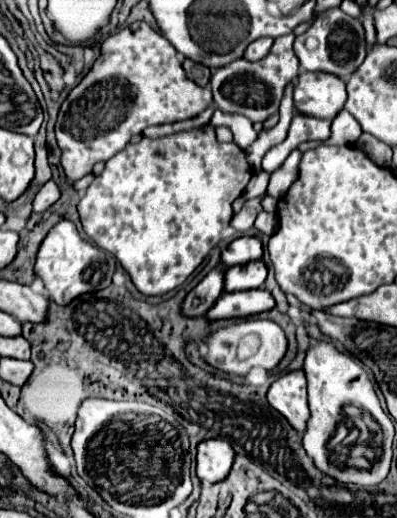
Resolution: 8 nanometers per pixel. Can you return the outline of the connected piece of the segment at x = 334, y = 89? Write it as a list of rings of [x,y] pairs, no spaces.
[[[299,73],[293,103],[295,111],[307,117],[333,119],[347,101],[347,89],[343,79],[331,73]]]

